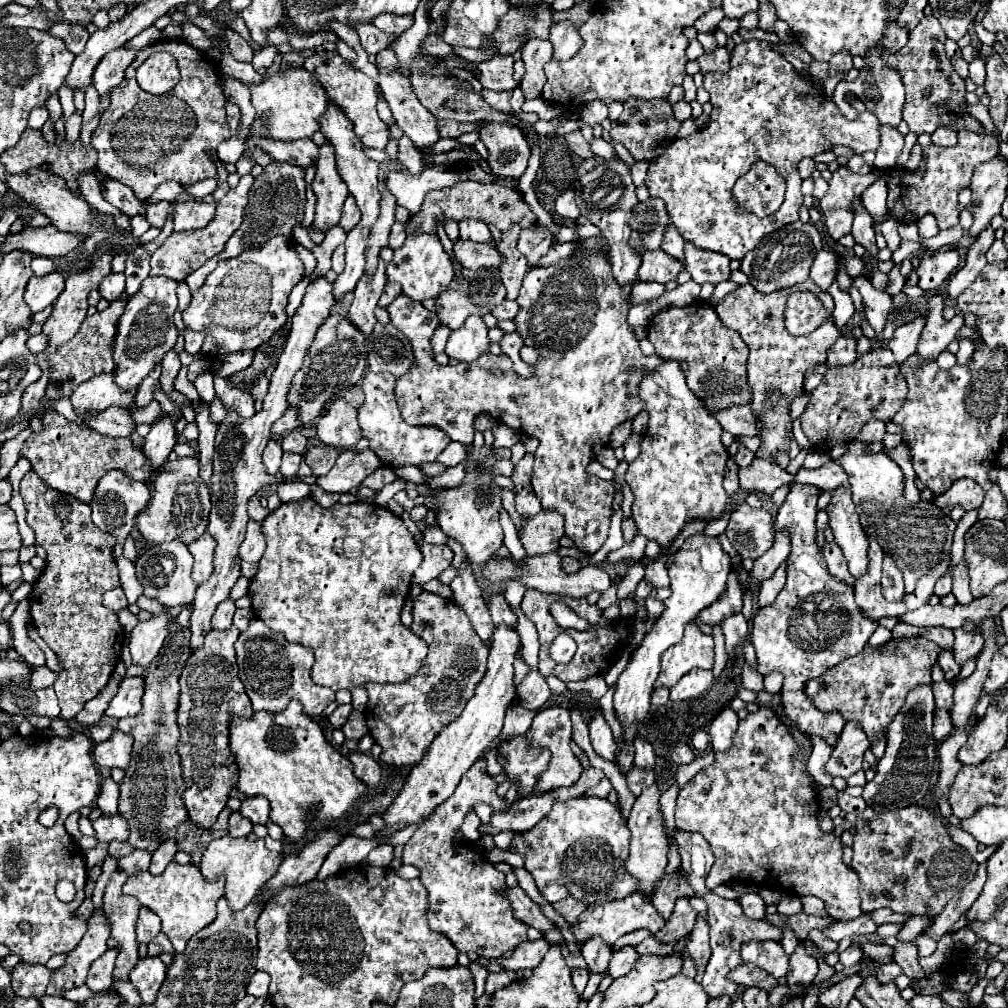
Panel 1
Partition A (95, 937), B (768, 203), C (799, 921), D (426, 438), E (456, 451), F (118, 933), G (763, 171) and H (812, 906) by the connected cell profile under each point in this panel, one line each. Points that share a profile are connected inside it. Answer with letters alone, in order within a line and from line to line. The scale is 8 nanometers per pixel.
A
B G
C
D
E
F
H

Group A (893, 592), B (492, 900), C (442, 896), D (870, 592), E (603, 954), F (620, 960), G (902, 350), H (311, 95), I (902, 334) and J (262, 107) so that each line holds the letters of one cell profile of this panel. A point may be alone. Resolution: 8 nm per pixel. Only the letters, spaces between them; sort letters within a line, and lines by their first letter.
A
B C
D
E
F
G I
H J

